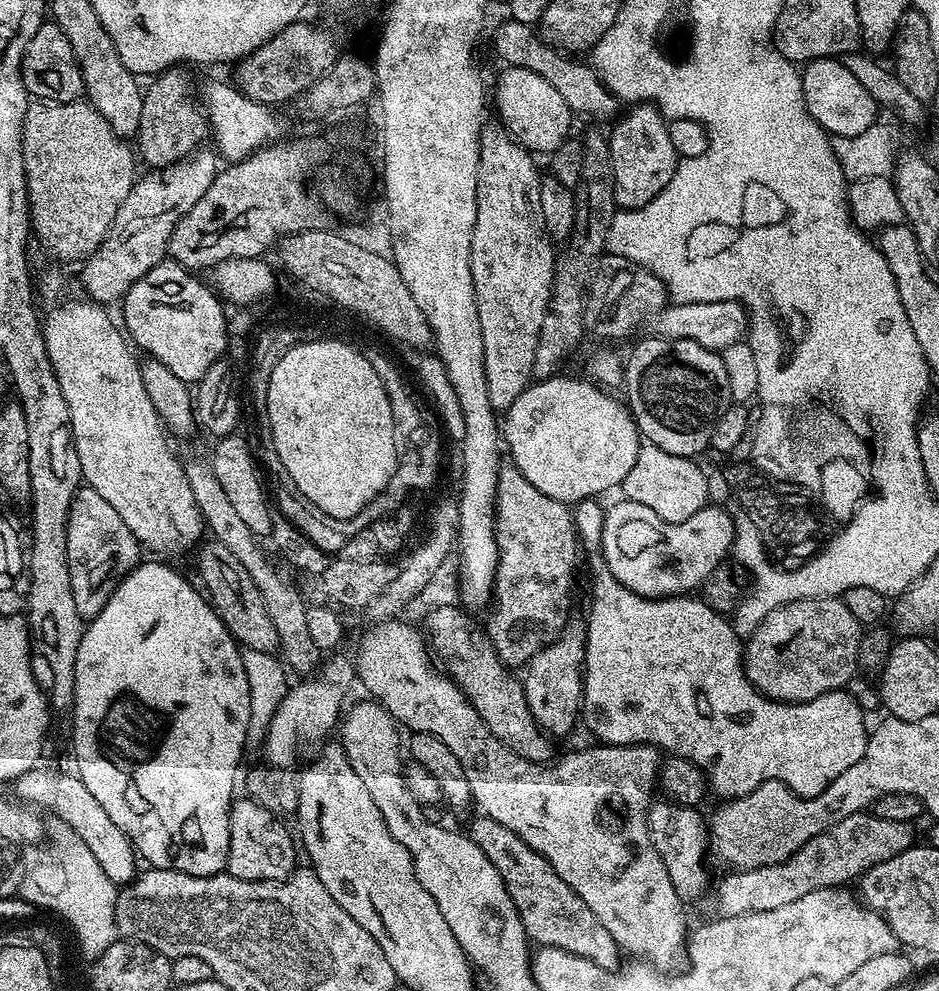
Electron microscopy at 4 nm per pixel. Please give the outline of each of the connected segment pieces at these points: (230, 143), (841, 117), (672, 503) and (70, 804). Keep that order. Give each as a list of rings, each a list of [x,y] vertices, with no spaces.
[[[208,80],[204,85],[199,85],[198,92],[206,109],[208,123],[214,129],[214,136],[216,132],[214,148],[219,159],[224,162],[235,162],[246,159],[260,148],[277,143],[283,137],[280,135],[283,134],[284,128],[269,105],[246,98],[240,93],[239,88],[229,81],[228,84],[224,80]]]
[[[823,56],[821,60],[810,60],[803,65],[804,104],[808,113],[832,136],[852,136],[862,134],[872,124],[877,123],[878,105],[866,92],[865,87],[839,59]]]
[[[645,443],[638,450],[638,458],[630,474],[626,474],[624,479],[623,499],[647,506],[654,510],[654,514],[658,514],[658,518],[666,522],[686,522],[686,518],[698,514],[698,510],[702,510],[709,503],[708,480],[696,463],[695,459],[678,454],[666,454],[666,450]]]
[[[44,767],[32,768],[15,780],[14,788],[17,796],[15,799],[25,805],[35,806],[37,809],[45,808],[46,811],[53,812],[56,815],[53,817],[59,823],[67,825],[70,830],[74,830],[74,834],[78,834],[82,842],[86,842],[90,854],[98,858],[98,866],[102,866],[102,874],[106,874],[106,878],[110,878],[112,884],[117,886],[131,884],[138,875],[138,867],[136,868],[138,853],[131,842],[124,837],[122,830],[118,830],[118,825],[110,819],[110,814],[106,814],[106,809],[94,799],[94,794],[86,790],[79,775],[71,771],[70,773],[54,772]]]

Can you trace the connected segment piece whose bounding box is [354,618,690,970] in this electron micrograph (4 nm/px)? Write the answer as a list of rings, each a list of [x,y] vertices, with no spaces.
[[[389,618],[381,620],[360,640],[360,649],[354,655],[354,663],[358,673],[359,683],[364,683],[364,688],[369,697],[375,700],[377,704],[381,704],[386,709],[397,725],[403,726],[409,733],[421,732],[422,734],[434,734],[434,738],[442,738],[442,742],[446,742],[446,746],[453,752],[454,758],[458,758],[458,762],[462,762],[462,770],[466,770],[466,782],[470,782],[470,794],[472,795],[472,804],[480,807],[479,811],[485,816],[494,818],[494,822],[506,826],[506,830],[514,830],[514,834],[518,834],[518,838],[522,838],[522,842],[526,842],[526,846],[530,846],[530,850],[534,850],[542,858],[546,858],[546,862],[550,862],[550,866],[554,870],[554,874],[558,874],[558,878],[562,878],[562,882],[566,882],[566,886],[570,886],[570,890],[574,890],[582,898],[582,902],[586,902],[586,906],[594,912],[594,915],[603,926],[606,926],[607,933],[614,938],[621,953],[629,952],[629,957],[644,957],[647,963],[661,969],[671,969],[671,964],[676,959],[683,957],[686,952],[686,937],[689,935],[690,928],[684,925],[684,908],[685,901],[674,890],[674,886],[670,882],[670,874],[666,874],[666,866],[662,866],[662,858],[658,858],[658,850],[654,850],[654,842],[650,842],[650,830],[648,829],[648,809],[653,803],[652,788],[657,787],[658,777],[660,774],[660,766],[662,763],[662,752],[659,748],[652,747],[651,744],[602,744],[597,743],[596,748],[584,748],[581,752],[568,752],[560,761],[546,764],[535,764],[526,758],[522,758],[514,750],[510,750],[501,740],[494,738],[494,734],[490,734],[490,726],[486,726],[486,722],[482,722],[482,718],[478,714],[478,710],[474,710],[474,706],[466,698],[466,694],[462,694],[462,690],[453,682],[451,676],[445,674],[434,663],[433,653],[430,651],[429,641],[426,639],[425,633],[420,632],[416,628],[411,628],[408,624],[399,624],[399,619]]]

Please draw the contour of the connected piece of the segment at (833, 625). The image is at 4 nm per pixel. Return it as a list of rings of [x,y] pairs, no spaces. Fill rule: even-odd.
[[[841,597],[798,599],[792,603],[780,604],[768,612],[766,618],[747,637],[742,663],[748,680],[764,696],[784,703],[812,701],[822,694],[841,691],[848,686],[847,683],[858,670],[857,656],[863,633],[863,625],[847,609]]]

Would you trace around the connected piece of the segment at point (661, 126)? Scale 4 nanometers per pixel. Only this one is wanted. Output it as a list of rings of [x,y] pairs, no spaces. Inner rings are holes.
[[[641,102],[631,105],[627,110],[629,112],[624,117],[621,115],[611,125],[612,132],[608,136],[610,162],[614,170],[612,189],[621,209],[641,208],[646,206],[646,202],[658,198],[666,182],[674,178],[678,163],[676,141],[672,139],[669,121],[660,113],[660,109],[654,104]]]

